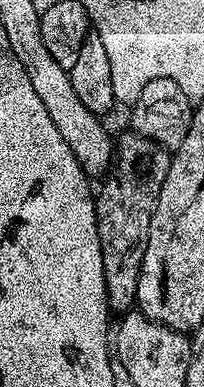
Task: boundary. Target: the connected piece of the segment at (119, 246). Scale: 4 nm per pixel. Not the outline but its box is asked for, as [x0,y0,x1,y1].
[95,131,172,315]

